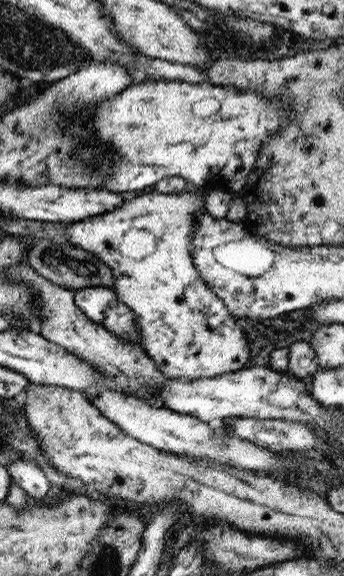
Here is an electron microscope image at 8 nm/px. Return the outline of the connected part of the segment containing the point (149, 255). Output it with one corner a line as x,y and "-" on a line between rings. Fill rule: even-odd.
201,188
163,194
143,193
103,215
75,223
55,224
63,227
63,244
83,249
101,259
113,273
116,297
135,315
141,348
155,368
168,379
210,379
244,368
248,363
247,338
235,324
234,317
222,300
215,296
199,276
190,257
190,242
195,232
197,215
204,208

